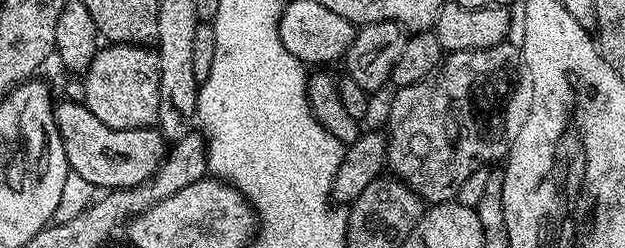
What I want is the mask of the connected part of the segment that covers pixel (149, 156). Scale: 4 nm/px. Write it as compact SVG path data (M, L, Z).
M64 100L55 105L56 110L56 125L60 127L60 137L62 138L62 150L66 150L66 162L68 163L69 169L78 174L82 174L82 178L86 178L86 182L90 182L98 190L115 190L117 188L133 188L138 186L142 182L146 182L156 173L156 169L159 168L160 164L163 163L166 155L166 141L163 134L160 133L159 127L149 126L146 128L111 128L106 126L106 122L102 122L98 118L94 118L94 114L85 106L82 102L76 104L72 100Z

